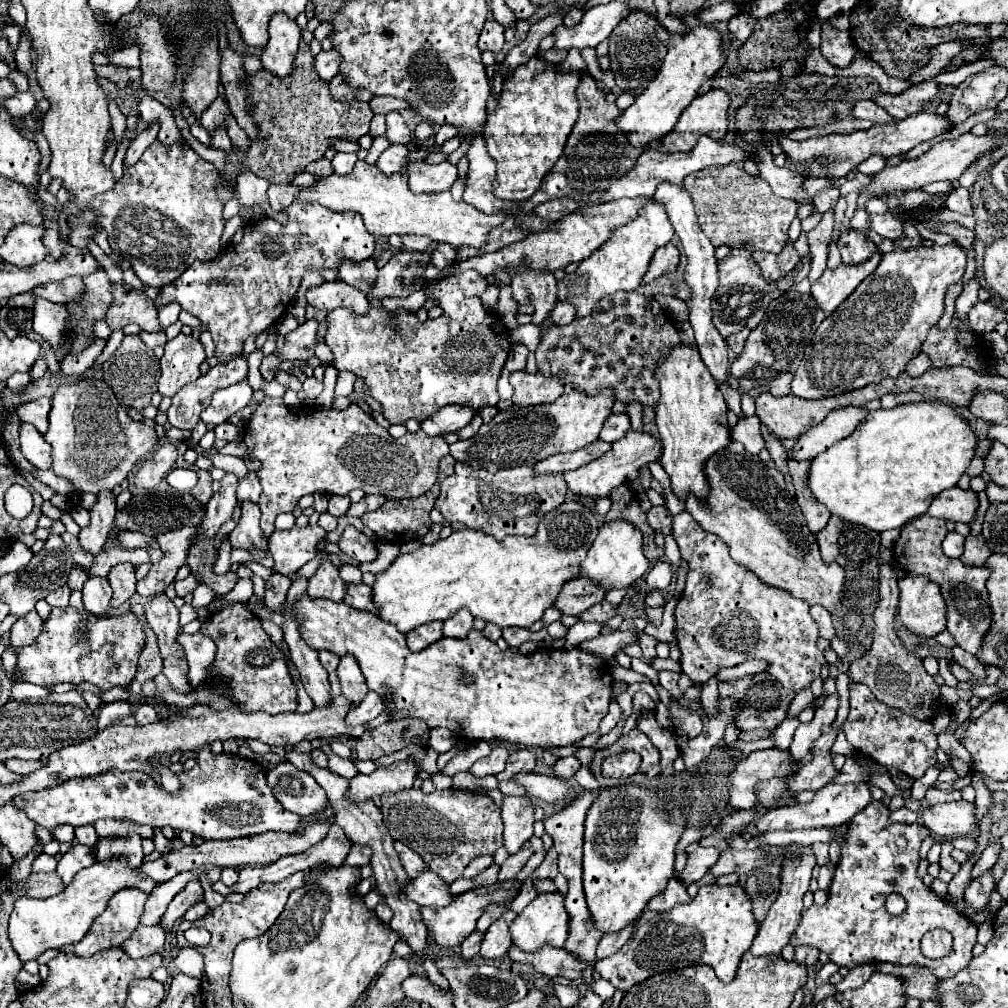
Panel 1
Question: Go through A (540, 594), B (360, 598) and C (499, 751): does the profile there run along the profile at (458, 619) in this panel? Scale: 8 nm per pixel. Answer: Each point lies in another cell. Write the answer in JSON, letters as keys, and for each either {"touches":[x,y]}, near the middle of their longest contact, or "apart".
{"A":{"touches":[459,610]},"B":"apart","C":"apart"}

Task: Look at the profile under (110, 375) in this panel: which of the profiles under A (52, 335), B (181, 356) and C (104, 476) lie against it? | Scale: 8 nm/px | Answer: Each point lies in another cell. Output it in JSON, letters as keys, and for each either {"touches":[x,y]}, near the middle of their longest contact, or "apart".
{"A":"apart","B":{"touches":[159,375]},"C":{"touches":[113,392]}}

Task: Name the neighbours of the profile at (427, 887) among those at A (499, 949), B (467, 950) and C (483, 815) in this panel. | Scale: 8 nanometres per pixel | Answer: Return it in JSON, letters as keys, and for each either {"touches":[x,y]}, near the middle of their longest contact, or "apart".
{"A":"apart","B":"apart","C":{"touches":[438,876]}}

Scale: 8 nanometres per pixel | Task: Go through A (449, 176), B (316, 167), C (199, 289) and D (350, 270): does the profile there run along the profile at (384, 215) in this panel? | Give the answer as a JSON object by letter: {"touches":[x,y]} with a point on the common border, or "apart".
{"A":{"touches":[422,193]},"B":{"touches":[325,176]},"C":{"touches":[340,211]},"D":"apart"}

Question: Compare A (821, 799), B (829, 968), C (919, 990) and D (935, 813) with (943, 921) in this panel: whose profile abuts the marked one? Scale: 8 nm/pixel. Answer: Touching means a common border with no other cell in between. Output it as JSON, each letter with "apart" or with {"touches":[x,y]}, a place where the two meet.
{"A":{"touches":[859,810]},"B":{"touches":[835,963]},"C":{"touches":[908,965]},"D":{"touches":[927,828]}}

